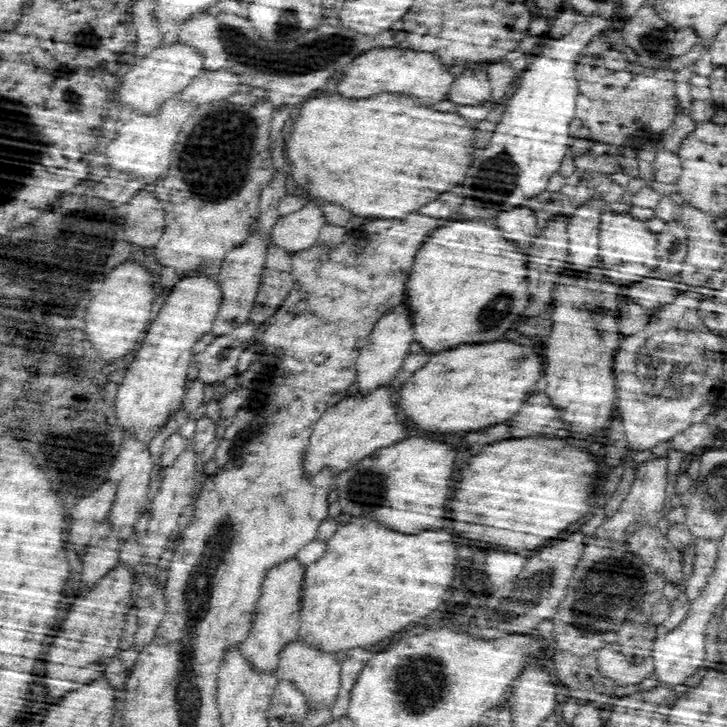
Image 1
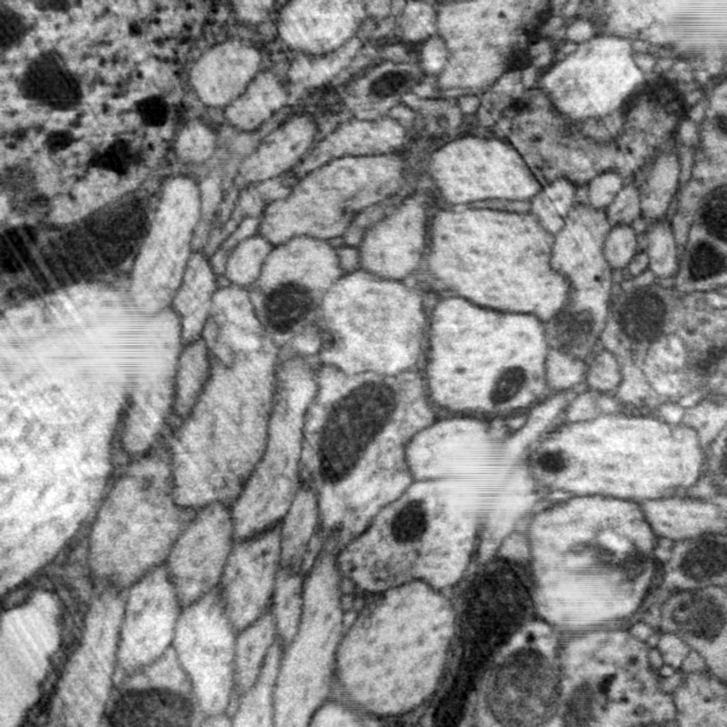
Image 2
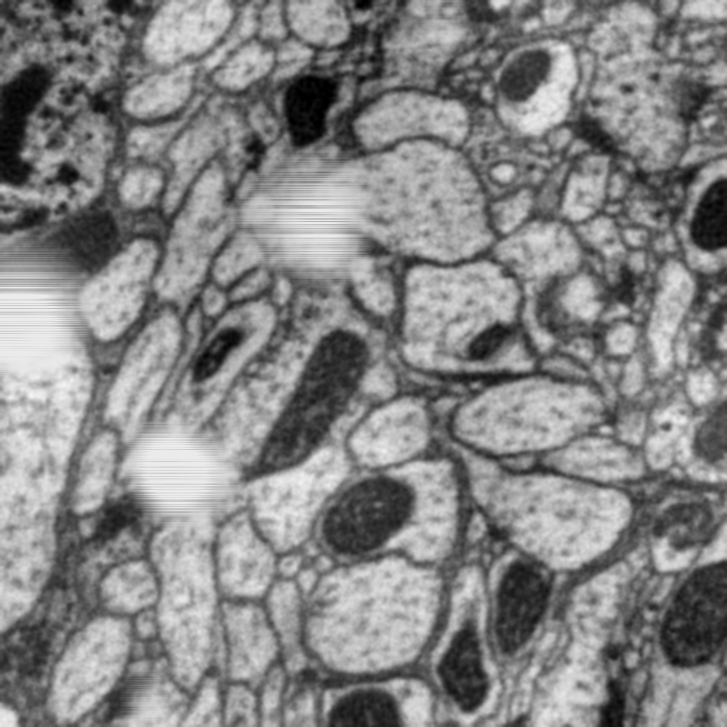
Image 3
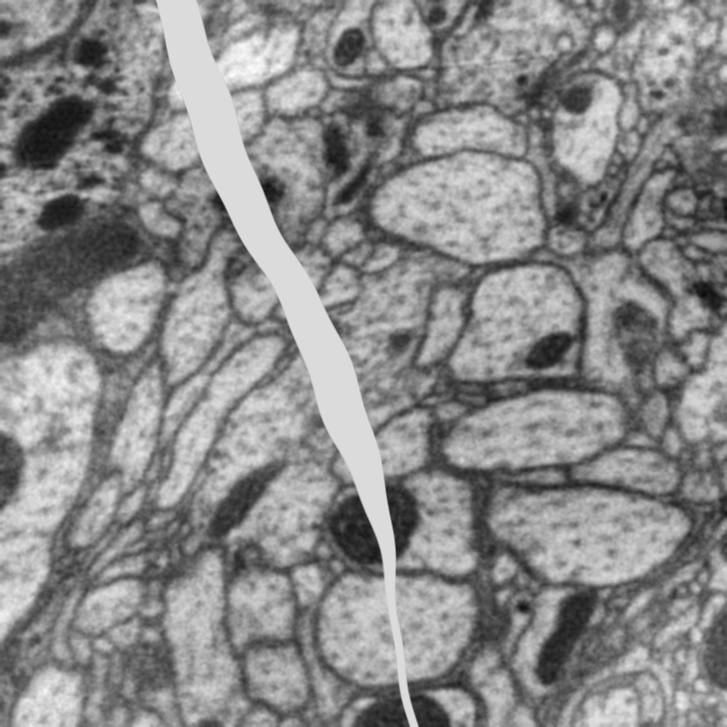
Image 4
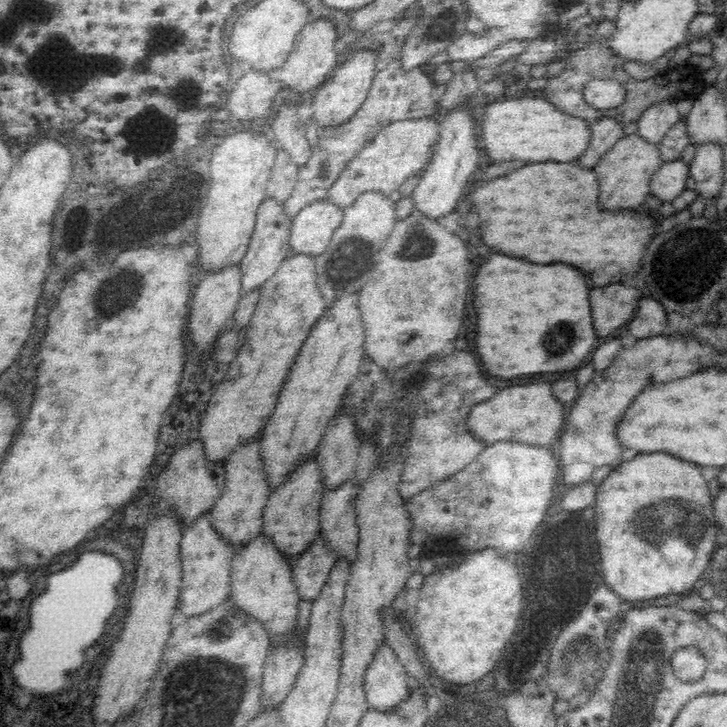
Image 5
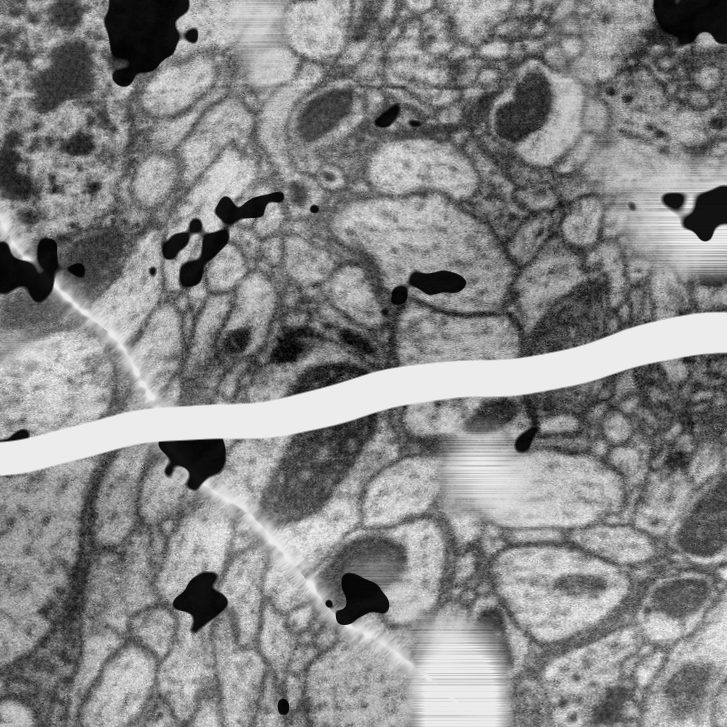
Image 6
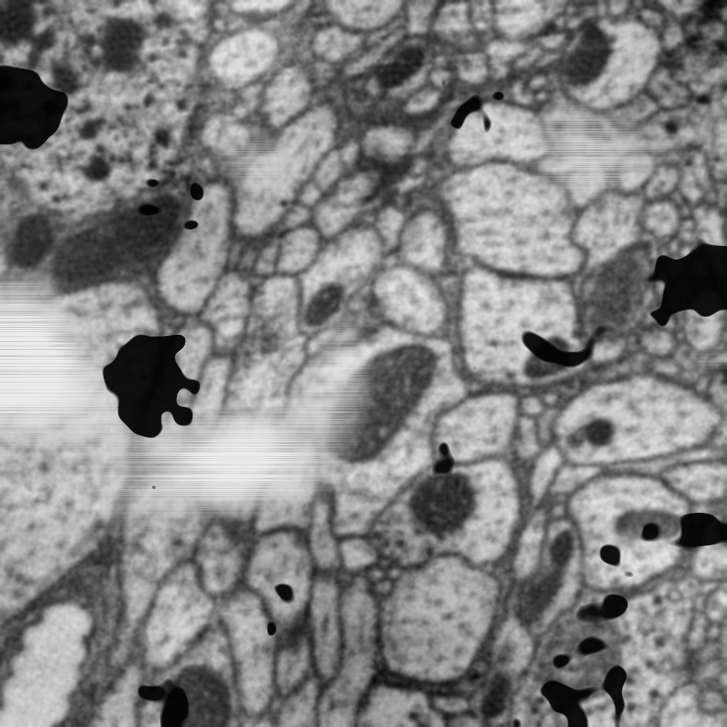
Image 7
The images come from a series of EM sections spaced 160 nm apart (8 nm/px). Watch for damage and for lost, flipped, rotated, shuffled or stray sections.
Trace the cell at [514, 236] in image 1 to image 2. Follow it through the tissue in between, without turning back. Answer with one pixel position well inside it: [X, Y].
[550, 209]

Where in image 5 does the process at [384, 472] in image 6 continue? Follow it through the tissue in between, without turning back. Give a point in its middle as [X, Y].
[528, 414]

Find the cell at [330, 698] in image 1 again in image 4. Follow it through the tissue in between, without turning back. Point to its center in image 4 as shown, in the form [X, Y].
[277, 678]

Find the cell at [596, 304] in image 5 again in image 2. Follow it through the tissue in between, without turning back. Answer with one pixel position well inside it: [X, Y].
[563, 375]

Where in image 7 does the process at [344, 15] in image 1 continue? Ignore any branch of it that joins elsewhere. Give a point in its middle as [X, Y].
[364, 2]

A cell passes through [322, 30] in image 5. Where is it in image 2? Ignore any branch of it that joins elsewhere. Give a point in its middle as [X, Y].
[265, 94]

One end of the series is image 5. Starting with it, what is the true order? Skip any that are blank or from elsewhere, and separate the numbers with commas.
5, 2, 7, 6, 3, 4, 1

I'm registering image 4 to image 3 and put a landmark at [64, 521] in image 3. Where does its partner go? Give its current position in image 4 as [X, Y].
[79, 530]

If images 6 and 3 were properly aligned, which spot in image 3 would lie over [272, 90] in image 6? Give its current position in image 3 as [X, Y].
[269, 70]

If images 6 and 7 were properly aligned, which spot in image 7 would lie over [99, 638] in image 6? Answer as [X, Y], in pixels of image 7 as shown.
[130, 583]

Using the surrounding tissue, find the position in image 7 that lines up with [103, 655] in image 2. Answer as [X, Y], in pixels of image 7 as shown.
[154, 624]

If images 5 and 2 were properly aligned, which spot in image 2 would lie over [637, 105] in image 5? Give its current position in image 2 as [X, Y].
[598, 146]

